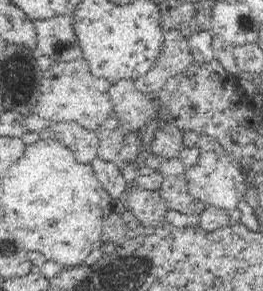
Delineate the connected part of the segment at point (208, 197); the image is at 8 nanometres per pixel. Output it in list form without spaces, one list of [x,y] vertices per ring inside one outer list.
[[[211,153],[209,157],[202,156],[184,172],[197,201],[223,209],[235,209],[245,193],[241,171],[223,155]]]

